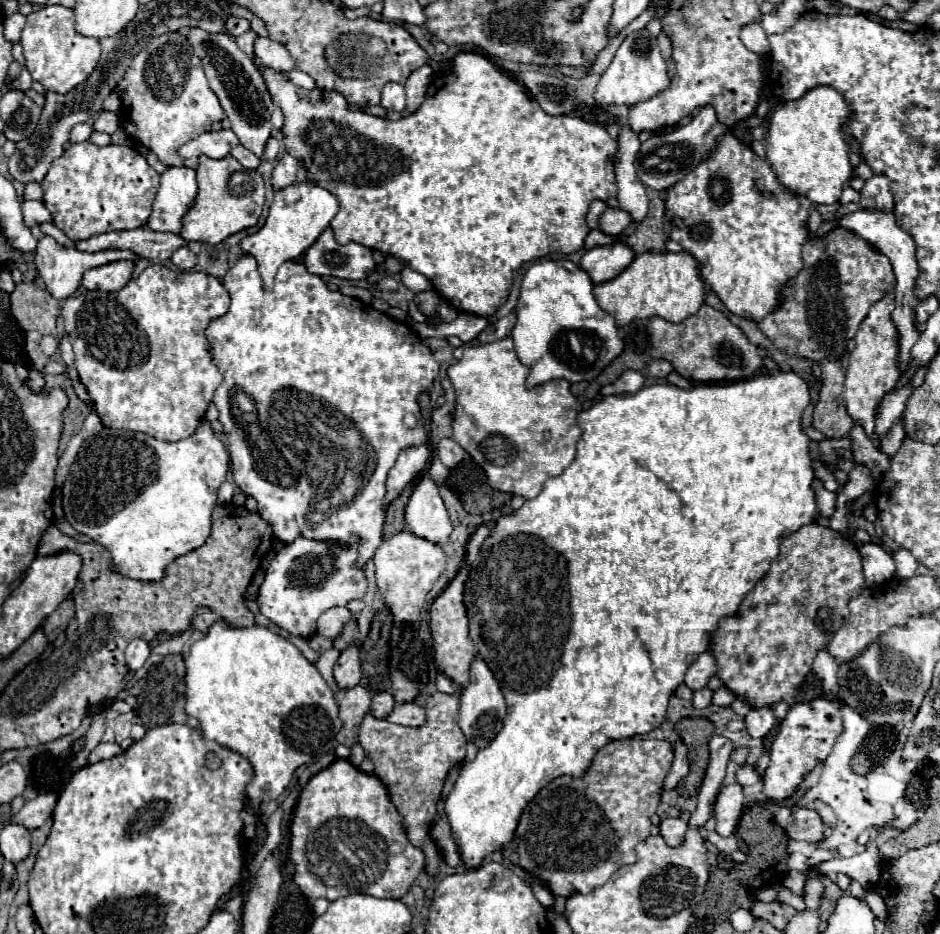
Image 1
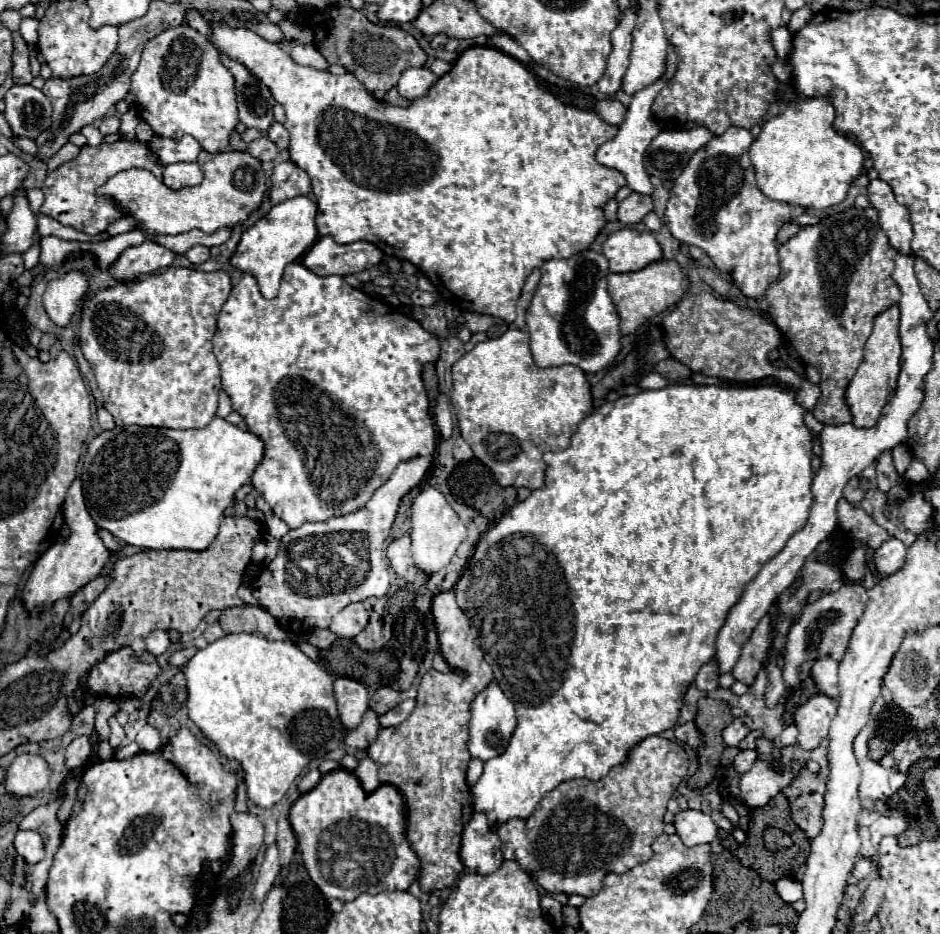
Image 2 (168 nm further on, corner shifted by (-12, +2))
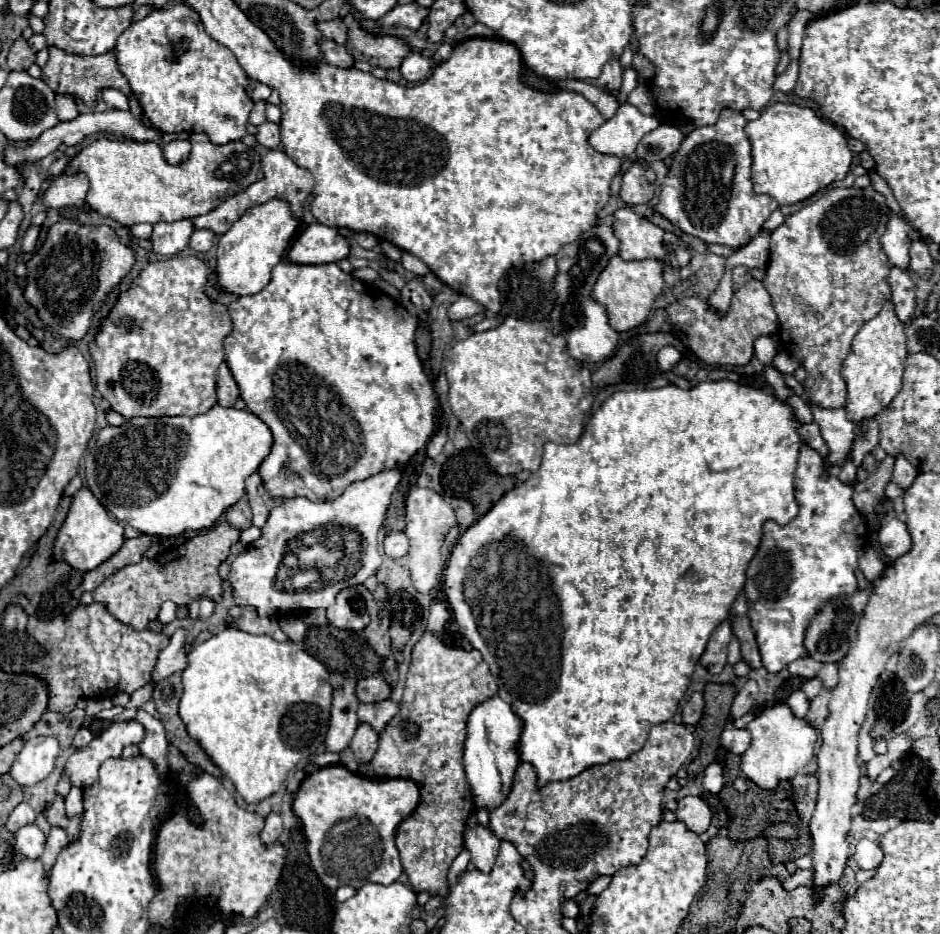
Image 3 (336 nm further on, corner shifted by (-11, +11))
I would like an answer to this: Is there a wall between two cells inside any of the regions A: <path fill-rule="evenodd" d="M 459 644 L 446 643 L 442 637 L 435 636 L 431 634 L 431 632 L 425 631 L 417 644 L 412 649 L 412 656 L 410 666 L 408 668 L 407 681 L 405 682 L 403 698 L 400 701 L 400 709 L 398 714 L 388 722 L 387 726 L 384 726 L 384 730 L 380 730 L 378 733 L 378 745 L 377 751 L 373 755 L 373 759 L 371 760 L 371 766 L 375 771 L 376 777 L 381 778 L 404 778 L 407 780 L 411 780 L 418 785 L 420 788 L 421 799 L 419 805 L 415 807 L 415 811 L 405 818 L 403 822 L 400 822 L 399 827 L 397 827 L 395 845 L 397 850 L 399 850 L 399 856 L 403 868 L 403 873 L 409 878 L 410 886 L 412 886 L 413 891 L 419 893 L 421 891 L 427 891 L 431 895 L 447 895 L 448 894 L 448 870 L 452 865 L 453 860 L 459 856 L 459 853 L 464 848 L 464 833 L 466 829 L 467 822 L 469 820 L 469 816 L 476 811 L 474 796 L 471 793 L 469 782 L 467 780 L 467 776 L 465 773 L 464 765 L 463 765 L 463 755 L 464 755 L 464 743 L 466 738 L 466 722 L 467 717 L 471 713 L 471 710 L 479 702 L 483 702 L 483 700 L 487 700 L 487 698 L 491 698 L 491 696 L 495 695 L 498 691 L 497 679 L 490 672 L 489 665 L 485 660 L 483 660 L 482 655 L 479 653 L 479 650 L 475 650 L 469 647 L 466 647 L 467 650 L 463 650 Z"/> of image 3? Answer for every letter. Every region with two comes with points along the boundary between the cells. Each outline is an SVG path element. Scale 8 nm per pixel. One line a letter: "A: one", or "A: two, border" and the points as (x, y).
A: one

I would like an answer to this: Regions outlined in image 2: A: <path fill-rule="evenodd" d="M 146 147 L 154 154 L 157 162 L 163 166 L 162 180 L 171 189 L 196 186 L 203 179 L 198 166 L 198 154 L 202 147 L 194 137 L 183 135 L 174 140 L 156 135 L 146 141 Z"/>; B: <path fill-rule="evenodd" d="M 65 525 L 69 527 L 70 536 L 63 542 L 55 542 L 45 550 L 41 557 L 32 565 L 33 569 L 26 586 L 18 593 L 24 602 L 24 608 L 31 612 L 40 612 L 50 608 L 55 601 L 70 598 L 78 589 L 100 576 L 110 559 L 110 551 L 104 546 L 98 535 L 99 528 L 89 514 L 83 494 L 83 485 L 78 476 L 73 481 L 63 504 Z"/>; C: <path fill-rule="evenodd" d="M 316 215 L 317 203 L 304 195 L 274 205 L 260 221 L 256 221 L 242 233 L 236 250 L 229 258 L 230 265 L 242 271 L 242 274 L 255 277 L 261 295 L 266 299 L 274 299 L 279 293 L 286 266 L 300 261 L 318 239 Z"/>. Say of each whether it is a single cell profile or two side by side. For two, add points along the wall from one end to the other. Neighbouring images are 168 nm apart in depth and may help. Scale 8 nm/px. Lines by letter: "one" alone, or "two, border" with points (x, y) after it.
A: two, border (196, 162), (179, 161), (162, 165)
B: one
C: one

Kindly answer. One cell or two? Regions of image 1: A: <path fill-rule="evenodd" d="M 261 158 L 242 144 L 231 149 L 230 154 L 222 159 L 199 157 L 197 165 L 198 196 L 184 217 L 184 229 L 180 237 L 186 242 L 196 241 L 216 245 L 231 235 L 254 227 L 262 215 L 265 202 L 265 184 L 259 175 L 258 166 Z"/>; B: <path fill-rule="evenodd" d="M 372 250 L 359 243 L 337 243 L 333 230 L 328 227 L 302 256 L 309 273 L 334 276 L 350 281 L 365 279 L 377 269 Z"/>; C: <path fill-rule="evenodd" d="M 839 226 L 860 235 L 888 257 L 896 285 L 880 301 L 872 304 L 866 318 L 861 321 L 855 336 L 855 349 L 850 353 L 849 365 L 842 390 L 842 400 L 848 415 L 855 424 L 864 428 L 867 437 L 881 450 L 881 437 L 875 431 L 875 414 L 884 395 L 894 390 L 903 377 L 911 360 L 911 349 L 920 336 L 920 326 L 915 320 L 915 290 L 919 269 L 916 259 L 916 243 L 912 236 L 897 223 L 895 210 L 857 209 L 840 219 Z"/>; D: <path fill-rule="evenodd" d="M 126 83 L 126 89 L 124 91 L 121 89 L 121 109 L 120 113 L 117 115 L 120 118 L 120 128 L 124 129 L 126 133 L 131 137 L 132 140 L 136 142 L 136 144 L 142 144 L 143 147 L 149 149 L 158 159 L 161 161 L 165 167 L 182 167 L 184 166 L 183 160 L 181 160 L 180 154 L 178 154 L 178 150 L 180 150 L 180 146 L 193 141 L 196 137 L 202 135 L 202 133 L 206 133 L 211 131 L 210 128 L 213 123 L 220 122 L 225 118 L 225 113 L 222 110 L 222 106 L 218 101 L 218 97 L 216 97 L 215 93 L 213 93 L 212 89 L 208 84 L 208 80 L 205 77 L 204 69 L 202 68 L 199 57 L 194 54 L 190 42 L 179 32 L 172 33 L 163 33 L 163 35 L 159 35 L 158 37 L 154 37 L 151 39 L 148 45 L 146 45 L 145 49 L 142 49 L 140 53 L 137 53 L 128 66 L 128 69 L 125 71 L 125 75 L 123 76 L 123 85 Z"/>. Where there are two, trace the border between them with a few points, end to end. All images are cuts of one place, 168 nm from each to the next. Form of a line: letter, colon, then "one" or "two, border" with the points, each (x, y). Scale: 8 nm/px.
A: two, border (228, 154), (233, 156), (245, 168), (255, 170)
B: one
C: two, border (893, 290), (894, 307), (891, 310), (891, 318), (899, 337), (898, 360), (902, 372)
D: one

